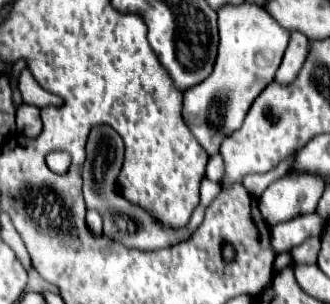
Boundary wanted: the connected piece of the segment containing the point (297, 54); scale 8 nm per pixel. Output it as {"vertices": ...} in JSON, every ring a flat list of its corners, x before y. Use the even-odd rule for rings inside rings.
{"vertices":[[293,31,291,39,289,39,289,47,285,51,285,57,283,57,283,63,277,69,275,81,289,83,293,77,297,77,297,73,299,73,303,61,305,61,307,51,309,51,309,39,303,33]]}

